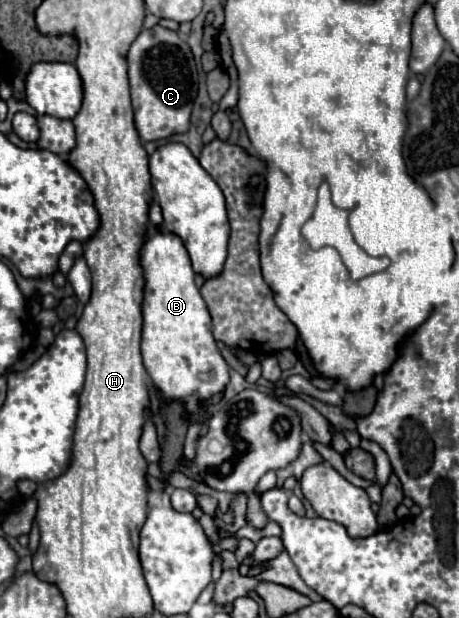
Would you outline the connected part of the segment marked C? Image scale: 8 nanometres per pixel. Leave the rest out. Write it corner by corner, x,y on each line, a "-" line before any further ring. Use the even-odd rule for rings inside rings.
155,25
153,29
139,33
127,53
127,59
135,125
139,121
141,141
159,141
175,133
187,133
193,101
197,97
197,67
189,45
175,31

